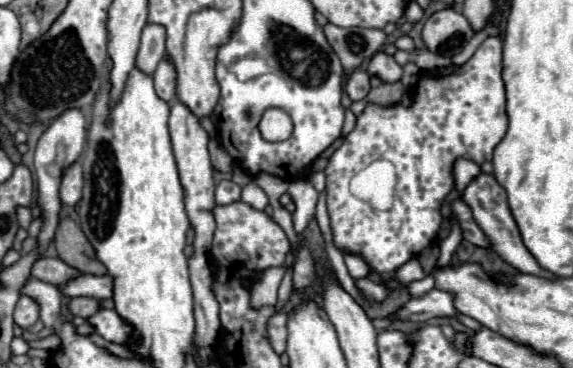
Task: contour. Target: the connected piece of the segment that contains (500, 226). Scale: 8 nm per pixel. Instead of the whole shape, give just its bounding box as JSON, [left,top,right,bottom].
[461,174,557,280]

